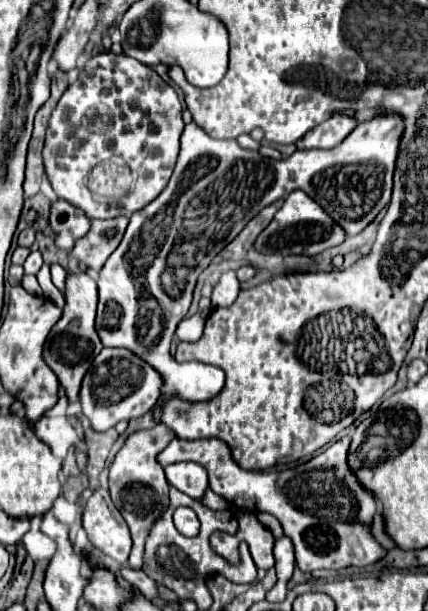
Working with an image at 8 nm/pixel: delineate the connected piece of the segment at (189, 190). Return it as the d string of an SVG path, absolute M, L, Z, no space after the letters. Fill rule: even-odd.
M382 110L372 120L360 122L350 132L350 136L332 150L296 150L290 158L272 160L262 156L260 152L240 148L236 140L214 140L200 126L190 122L180 136L178 162L166 190L162 190L162 194L154 202L132 214L118 250L110 254L106 266L102 266L100 270L96 330L102 338L102 344L128 348L150 366L154 366L164 378L164 398L168 398L170 394L192 402L214 398L224 386L224 372L216 366L212 368L210 364L200 364L197 361L178 364L170 354L174 330L190 308L192 290L198 274L228 242L238 236L238 232L264 206L288 196L296 188L314 198L326 210L326 214L330 214L330 218L334 218L334 222L338 222L342 230L346 230L346 236L360 234L390 202L398 142L402 140L402 126L404 122L400 114L388 114L388 110ZM222 178L226 186L218 198L218 184L222 184Z

